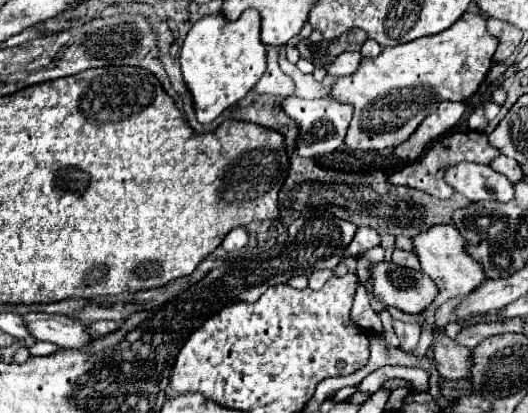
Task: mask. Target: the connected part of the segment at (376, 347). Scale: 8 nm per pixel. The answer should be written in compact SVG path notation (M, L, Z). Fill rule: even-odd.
M370 335L370 359L368 365L362 367L360 371L356 371L360 375L360 379L364 379L366 375L370 375L372 371L384 367L384 365L406 365L406 367L422 367L424 371L430 373L430 361L424 359L416 359L414 355L408 355L396 347L386 345L386 339L382 335Z

